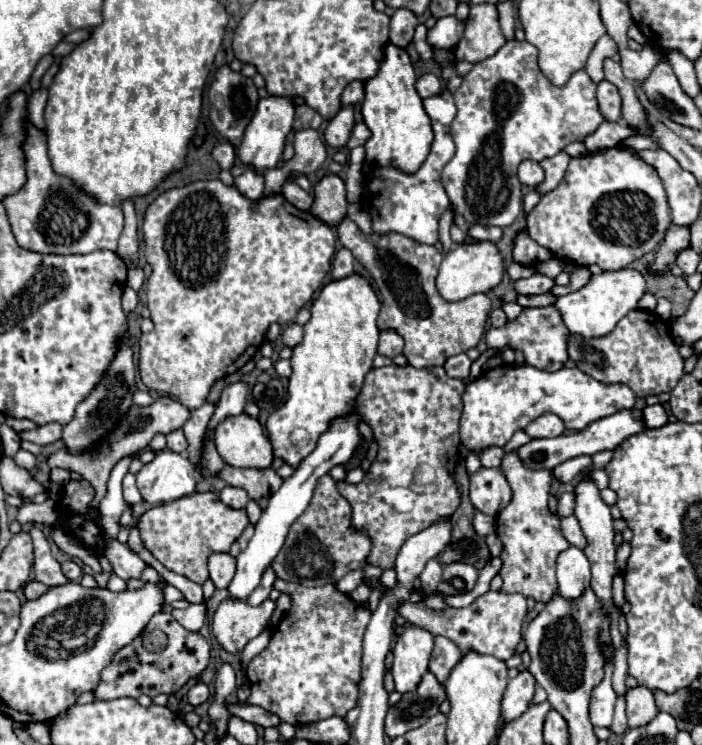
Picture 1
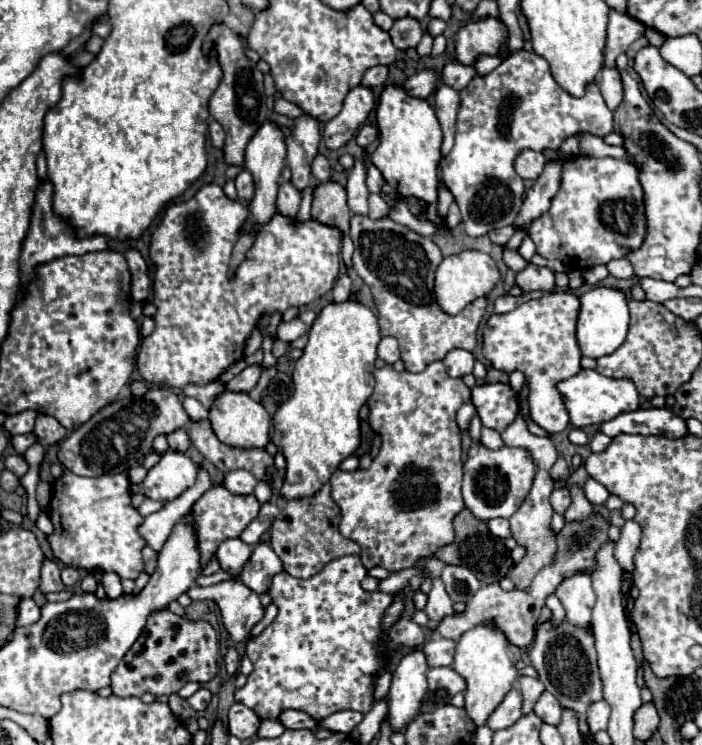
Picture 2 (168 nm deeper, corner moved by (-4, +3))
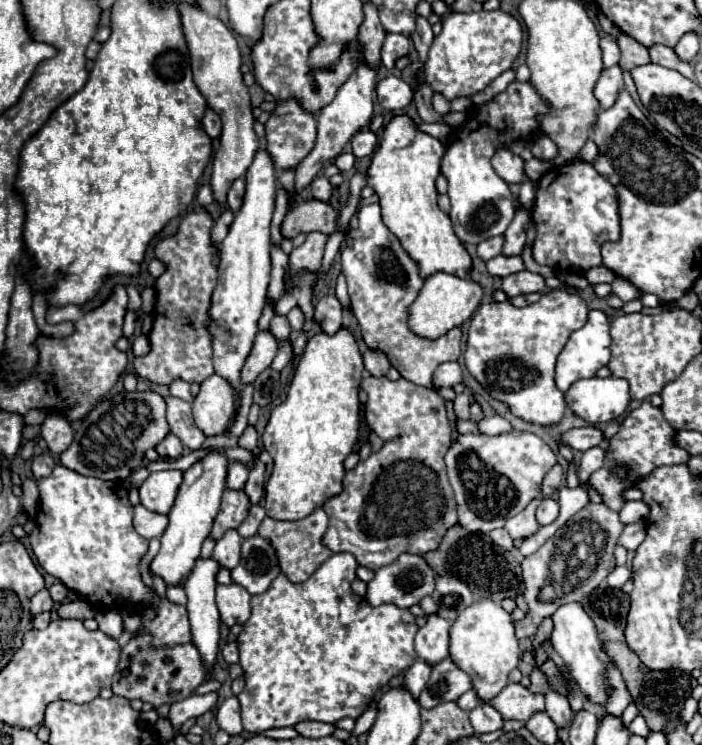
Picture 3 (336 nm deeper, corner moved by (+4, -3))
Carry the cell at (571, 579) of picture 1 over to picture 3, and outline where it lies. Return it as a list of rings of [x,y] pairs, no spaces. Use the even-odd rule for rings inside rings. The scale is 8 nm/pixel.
[[[570,602],[560,606],[554,614],[554,630],[552,630],[552,644],[556,648],[556,652],[562,656],[562,660],[566,662],[566,666],[570,668],[572,678],[576,680],[576,684],[580,686],[580,694],[596,704],[606,706],[608,712],[612,712],[614,716],[620,716],[624,712],[624,708],[630,702],[630,696],[626,692],[624,680],[620,676],[620,670],[608,660],[606,652],[600,648],[600,638],[598,638],[598,630],[592,622],[592,618],[586,614],[586,610],[582,608],[580,602]],[[604,680],[614,688],[614,692],[608,696],[604,692]]]

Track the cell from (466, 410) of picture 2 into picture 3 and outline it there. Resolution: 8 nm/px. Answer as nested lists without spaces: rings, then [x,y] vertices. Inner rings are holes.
[[[380,204],[362,206],[358,212],[360,226],[348,230],[342,246],[342,272],[348,280],[348,294],[354,308],[354,314],[362,326],[362,338],[368,348],[382,350],[390,364],[410,382],[435,390],[447,401],[454,401],[456,393],[452,388],[436,388],[432,382],[434,370],[448,360],[458,360],[462,348],[462,328],[456,326],[444,336],[432,340],[414,334],[408,328],[408,308],[422,290],[422,276],[418,264],[402,248],[400,240],[388,230],[382,220]]]

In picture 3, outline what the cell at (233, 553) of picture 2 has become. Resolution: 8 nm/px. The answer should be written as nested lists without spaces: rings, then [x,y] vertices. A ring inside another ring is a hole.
[[[228,530],[214,546],[214,560],[222,566],[232,570],[240,562],[240,548],[242,548],[242,538],[236,530]]]

